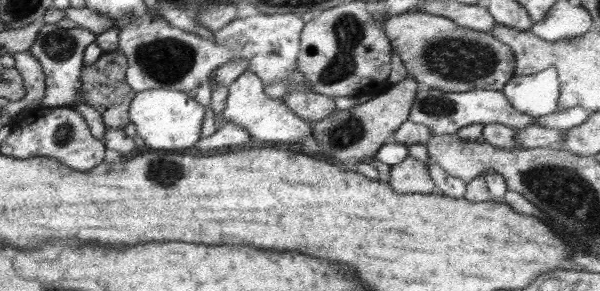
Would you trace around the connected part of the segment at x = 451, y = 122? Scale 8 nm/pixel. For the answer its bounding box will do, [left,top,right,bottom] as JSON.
[408,89,536,135]

